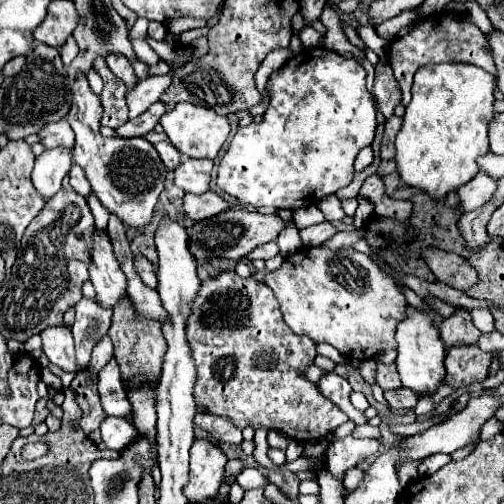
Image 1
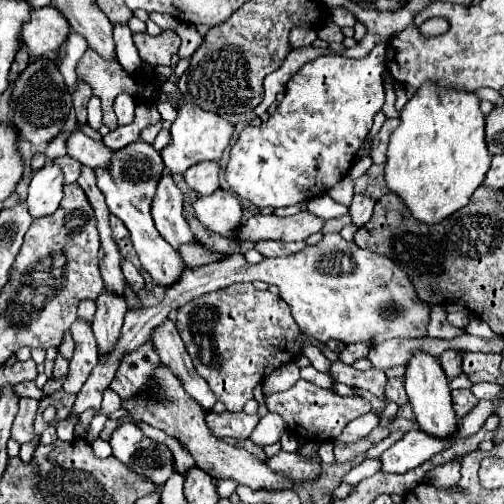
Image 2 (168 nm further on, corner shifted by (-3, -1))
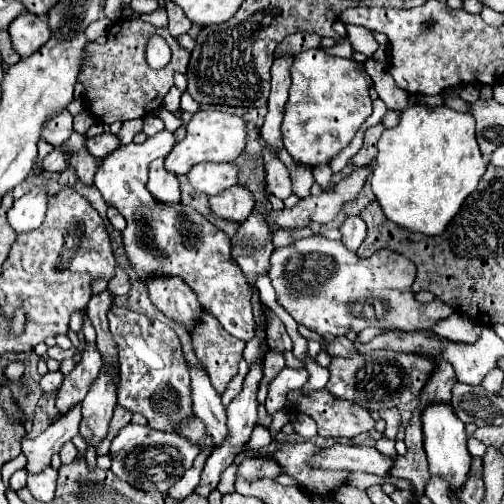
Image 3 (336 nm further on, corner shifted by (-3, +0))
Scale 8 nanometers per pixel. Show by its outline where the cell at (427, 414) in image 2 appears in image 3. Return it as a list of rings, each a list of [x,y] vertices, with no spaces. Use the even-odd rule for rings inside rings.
[[[444,403],[426,407],[422,413],[422,423],[424,423],[424,451],[430,463],[430,475],[438,475],[444,481],[448,481],[448,485],[454,489],[454,499],[458,501],[458,491],[464,487],[472,463],[472,457],[466,449],[468,435],[464,431],[464,423],[454,415],[452,407]]]

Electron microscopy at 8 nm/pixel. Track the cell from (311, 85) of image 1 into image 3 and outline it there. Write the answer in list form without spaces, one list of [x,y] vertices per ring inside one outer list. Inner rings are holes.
[[[322,49],[298,53],[292,61],[290,77],[290,97],[282,123],[284,147],[294,161],[308,167],[328,163],[352,141],[358,127],[372,115],[372,99],[368,93],[372,79],[364,71],[364,65],[328,55]]]

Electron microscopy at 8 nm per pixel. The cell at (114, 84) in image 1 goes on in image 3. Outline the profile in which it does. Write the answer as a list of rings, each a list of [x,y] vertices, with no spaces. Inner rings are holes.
[[[120,19],[110,27],[106,45],[98,45],[98,43],[88,45],[88,61],[78,77],[78,81],[86,91],[84,107],[98,121],[108,125],[114,121],[124,123],[128,119],[152,115],[162,107],[164,95],[174,85],[174,73],[176,71],[186,73],[188,59],[190,59],[190,51],[180,47],[168,29],[158,29],[142,19]],[[154,33],[162,35],[172,47],[172,61],[160,71],[150,69],[144,59],[144,43]]]

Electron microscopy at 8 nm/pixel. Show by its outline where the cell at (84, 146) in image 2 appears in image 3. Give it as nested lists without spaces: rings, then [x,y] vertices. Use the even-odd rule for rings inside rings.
[[[160,131],[148,137],[142,145],[130,143],[112,151],[94,177],[94,185],[104,201],[116,207],[126,219],[122,245],[128,263],[144,283],[150,277],[180,277],[198,297],[202,307],[212,313],[218,323],[234,337],[250,341],[256,321],[252,315],[252,289],[248,287],[240,267],[230,255],[230,239],[222,229],[216,229],[196,209],[178,203],[162,203],[146,189],[148,163],[156,157],[166,157],[176,145],[172,131]]]

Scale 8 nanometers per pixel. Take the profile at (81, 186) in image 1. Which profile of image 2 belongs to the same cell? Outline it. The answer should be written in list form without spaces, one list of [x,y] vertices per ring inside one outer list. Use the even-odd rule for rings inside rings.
[[[62,156],[62,158],[58,158],[56,162],[58,162],[58,164],[62,166],[62,170],[64,170],[64,182],[66,182],[66,184],[78,182],[80,170],[82,170],[82,164],[80,164],[78,160],[72,160],[70,156]]]

